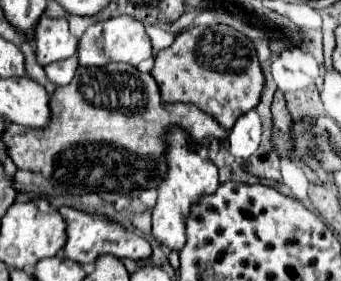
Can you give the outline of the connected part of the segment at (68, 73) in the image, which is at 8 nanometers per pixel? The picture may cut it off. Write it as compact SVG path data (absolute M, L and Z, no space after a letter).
M69 57L69 59L55 61L55 63L47 65L45 71L47 71L47 77L49 77L51 83L55 83L55 85L67 85L73 79L77 67L79 67L77 57Z

